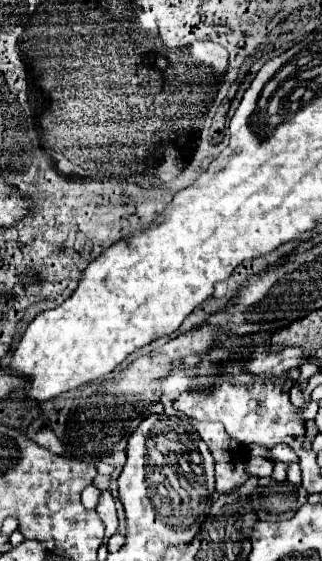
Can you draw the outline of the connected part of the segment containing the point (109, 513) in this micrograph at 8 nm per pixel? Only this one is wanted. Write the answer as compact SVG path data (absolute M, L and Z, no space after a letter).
M102 491L96 513L100 515L100 519L106 525L106 537L110 537L112 533L116 533L118 529L118 517L116 517L116 507L114 507L114 499L110 491Z

